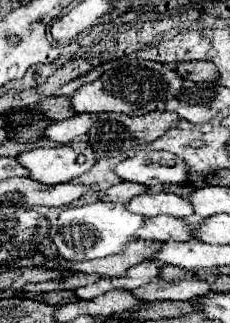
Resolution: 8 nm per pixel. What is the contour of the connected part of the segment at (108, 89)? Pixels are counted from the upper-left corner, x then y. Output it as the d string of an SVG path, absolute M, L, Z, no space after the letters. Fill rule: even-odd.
M133 59L119 69L105 71L97 81L83 85L71 97L71 105L77 113L125 113L125 115L143 115L151 111L163 111L165 103L171 97L177 97L183 89L183 77L173 65L163 65L159 61Z

